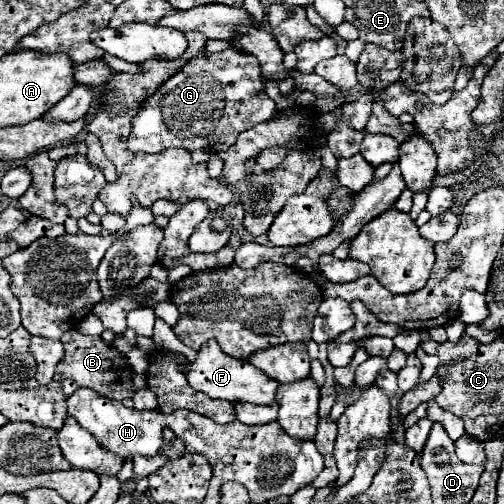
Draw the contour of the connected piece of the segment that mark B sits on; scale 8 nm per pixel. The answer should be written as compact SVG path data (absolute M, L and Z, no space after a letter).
M69 330L61 336L61 342L65 344L65 356L55 368L55 380L73 378L79 386L87 386L97 394L109 396L113 400L125 400L133 396L135 388L131 384L131 366L127 358L113 350L113 346L105 344L101 336L85 336L77 330Z

